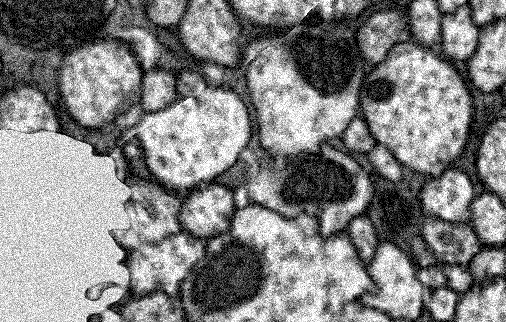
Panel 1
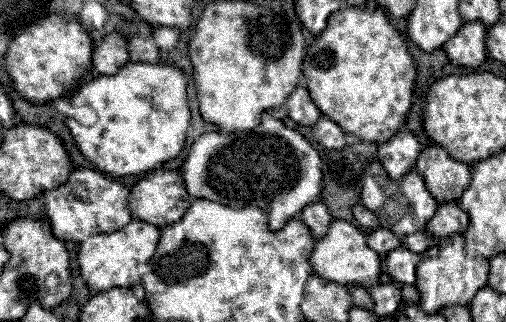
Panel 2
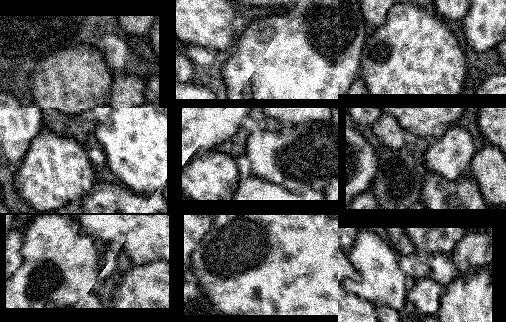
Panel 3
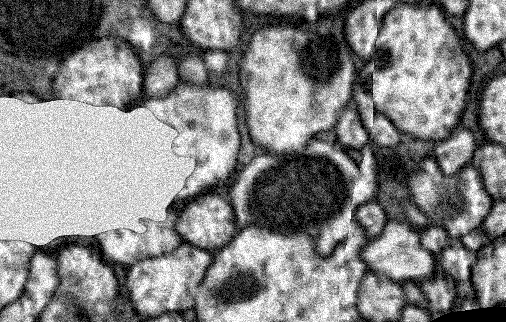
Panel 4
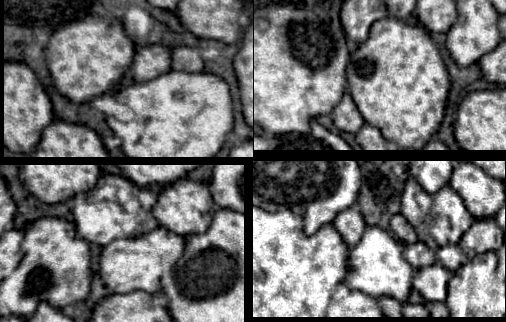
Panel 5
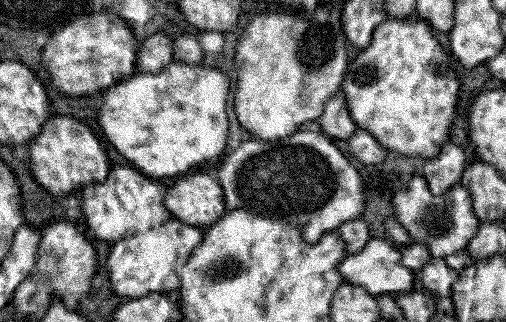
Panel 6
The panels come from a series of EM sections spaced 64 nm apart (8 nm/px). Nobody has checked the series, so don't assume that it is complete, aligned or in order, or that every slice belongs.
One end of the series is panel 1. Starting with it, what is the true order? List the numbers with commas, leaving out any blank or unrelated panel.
1, 3, 5, 2, 4, 6

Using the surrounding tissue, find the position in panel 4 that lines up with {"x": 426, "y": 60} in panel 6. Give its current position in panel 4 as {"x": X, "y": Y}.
{"x": 440, "y": 44}

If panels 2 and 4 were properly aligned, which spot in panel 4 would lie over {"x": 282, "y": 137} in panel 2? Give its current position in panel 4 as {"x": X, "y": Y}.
{"x": 332, "y": 162}

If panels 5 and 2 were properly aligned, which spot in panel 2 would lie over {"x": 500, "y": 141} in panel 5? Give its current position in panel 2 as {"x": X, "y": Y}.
{"x": 468, "y": 129}

